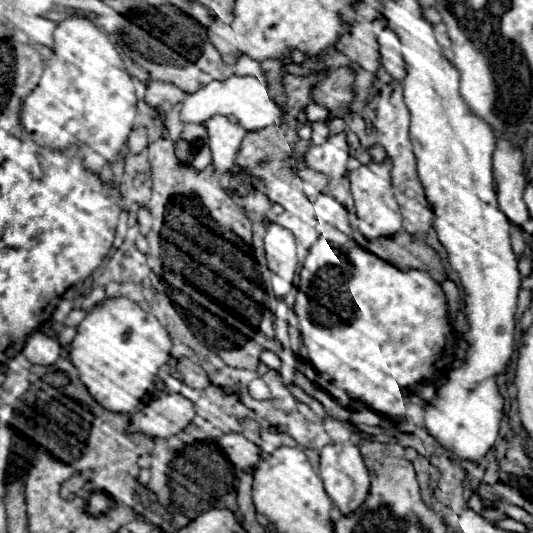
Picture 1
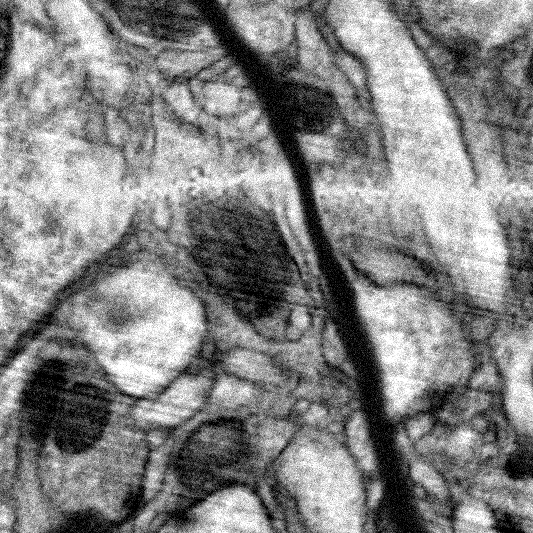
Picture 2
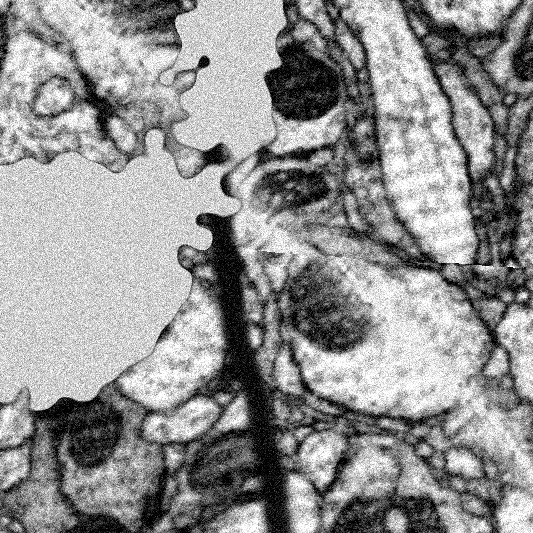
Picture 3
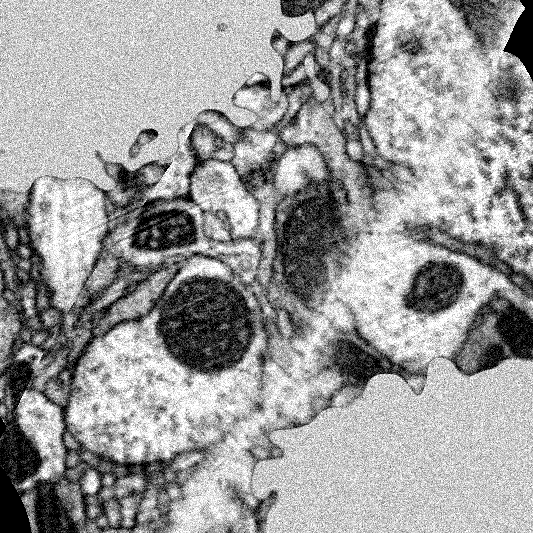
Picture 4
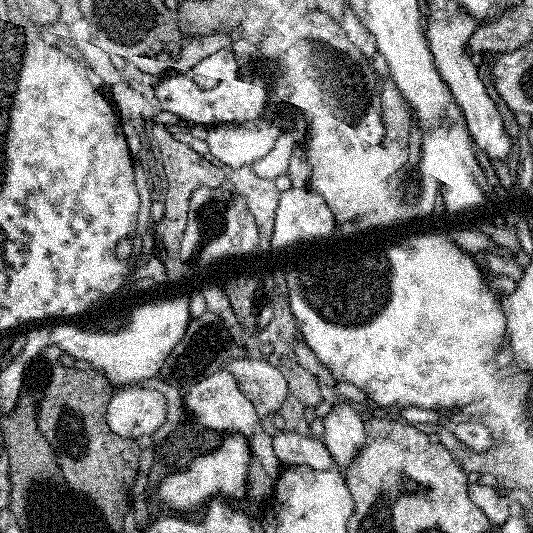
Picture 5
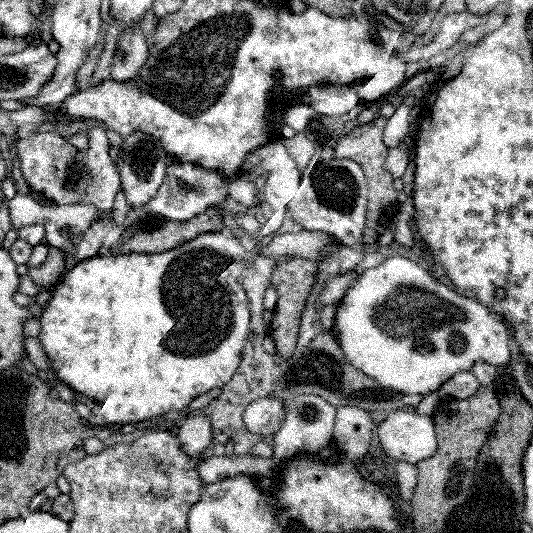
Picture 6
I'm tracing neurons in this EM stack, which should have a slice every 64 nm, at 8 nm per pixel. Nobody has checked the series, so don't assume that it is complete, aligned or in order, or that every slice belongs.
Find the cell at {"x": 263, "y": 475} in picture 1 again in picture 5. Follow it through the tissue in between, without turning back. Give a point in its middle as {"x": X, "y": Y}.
{"x": 308, "y": 522}

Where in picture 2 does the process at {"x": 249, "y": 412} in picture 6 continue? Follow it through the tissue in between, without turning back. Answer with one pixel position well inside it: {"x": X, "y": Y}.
{"x": 258, "y": 368}

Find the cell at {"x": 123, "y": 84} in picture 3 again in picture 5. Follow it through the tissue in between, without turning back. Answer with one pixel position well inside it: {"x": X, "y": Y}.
{"x": 34, "y": 3}

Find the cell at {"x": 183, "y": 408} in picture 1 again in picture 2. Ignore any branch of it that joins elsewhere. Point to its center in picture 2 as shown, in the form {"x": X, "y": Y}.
{"x": 184, "y": 398}

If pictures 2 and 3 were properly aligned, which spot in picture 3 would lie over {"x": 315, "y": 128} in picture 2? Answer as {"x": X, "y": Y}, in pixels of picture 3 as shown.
{"x": 311, "y": 110}

